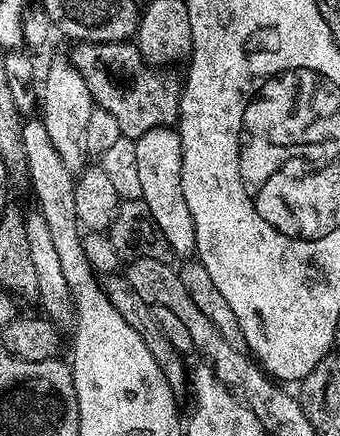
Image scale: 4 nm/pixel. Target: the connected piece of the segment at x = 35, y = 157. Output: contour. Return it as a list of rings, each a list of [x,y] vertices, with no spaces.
[[[25,120],[20,126],[22,143],[26,149],[26,180],[32,184],[32,193],[36,196],[35,208],[46,219],[46,228],[50,231],[50,240],[54,243],[58,264],[65,271],[89,268],[84,254],[82,240],[82,226],[76,219],[74,211],[74,180],[73,172],[65,167],[62,159],[58,158],[58,151],[54,151],[54,143],[50,143],[50,135],[46,132],[43,120]]]

